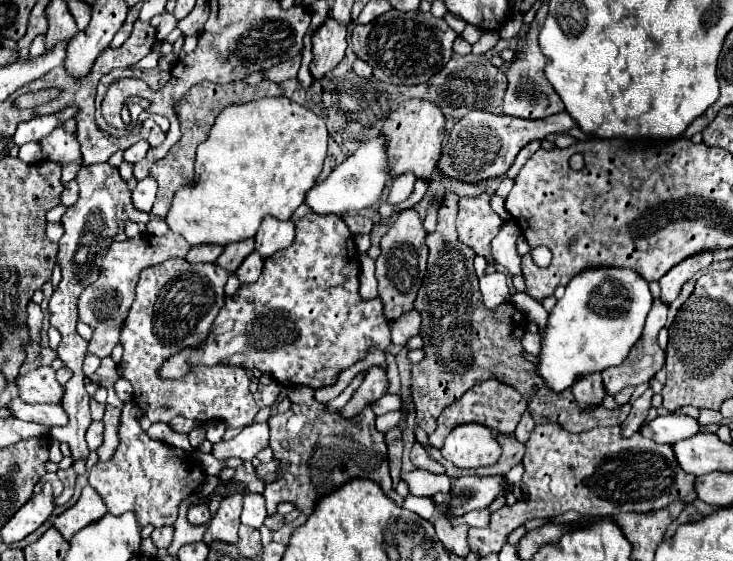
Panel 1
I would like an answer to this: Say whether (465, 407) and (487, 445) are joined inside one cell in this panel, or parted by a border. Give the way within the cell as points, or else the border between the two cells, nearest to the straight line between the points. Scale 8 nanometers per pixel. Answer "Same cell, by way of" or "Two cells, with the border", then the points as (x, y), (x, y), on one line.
Two cells, with the border (440, 449), (449, 433), (457, 425), (463, 425), (463, 423), (481, 423), (481, 425), (489, 427), (496, 434)

